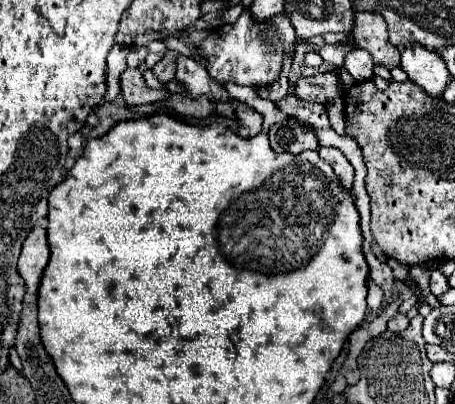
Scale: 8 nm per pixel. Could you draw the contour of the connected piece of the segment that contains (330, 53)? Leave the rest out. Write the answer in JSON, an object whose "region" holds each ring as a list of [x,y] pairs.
{"region":[[[325,44],[322,47],[313,47],[313,51],[316,51],[326,63],[332,63],[336,67],[336,65],[344,63],[344,57],[348,51],[352,51],[352,47],[356,47],[356,45]]]}

